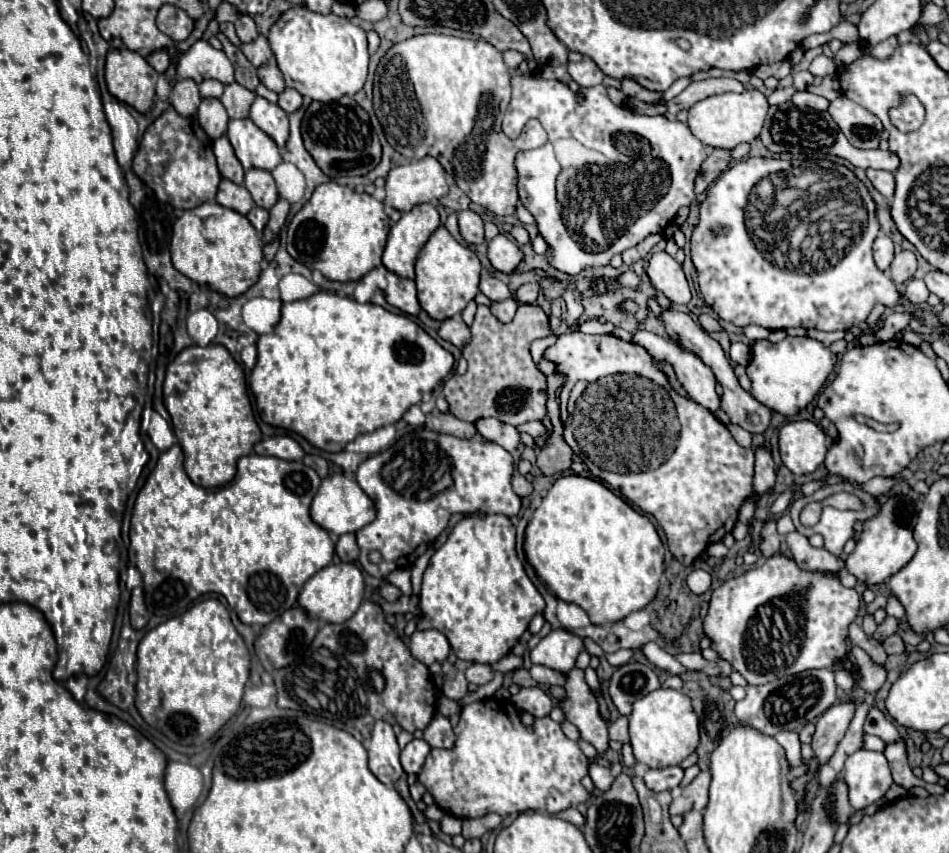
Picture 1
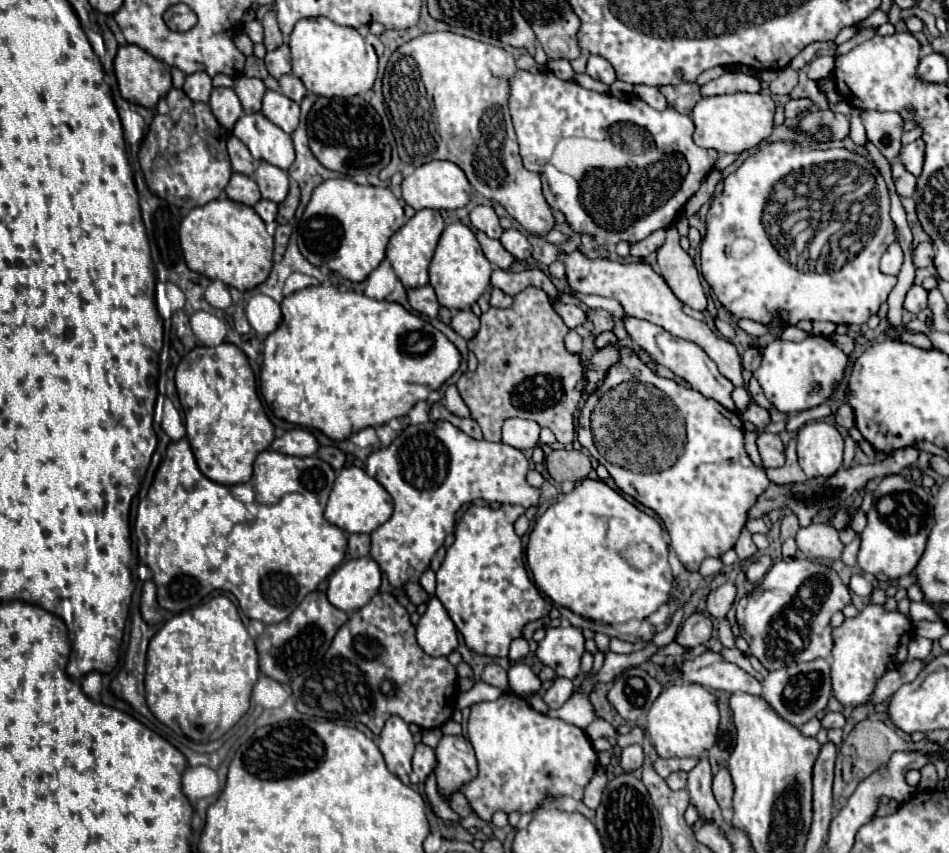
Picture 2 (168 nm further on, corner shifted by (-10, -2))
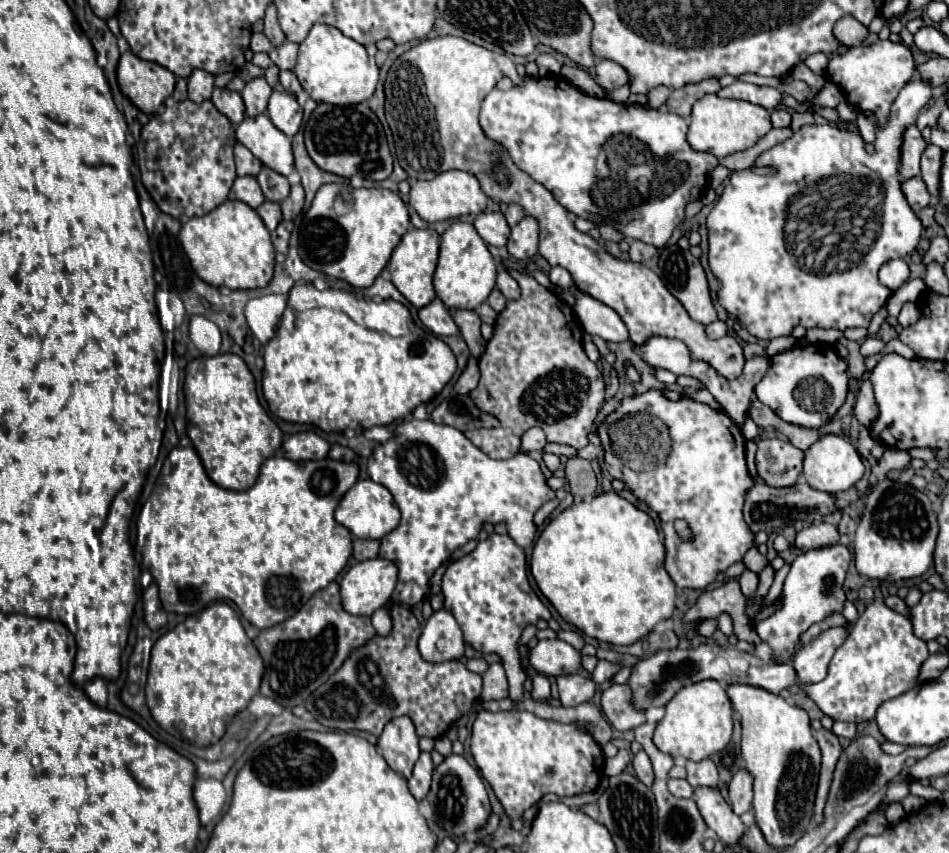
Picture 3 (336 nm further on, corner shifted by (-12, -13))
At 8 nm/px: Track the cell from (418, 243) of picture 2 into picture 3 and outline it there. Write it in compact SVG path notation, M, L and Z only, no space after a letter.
M415 229L411 233L405 233L405 237L395 247L395 251L391 255L391 261L387 265L389 271L391 271L393 285L417 309L429 305L435 299L433 273L435 273L435 265L437 265L437 255L439 255L439 235L433 229Z

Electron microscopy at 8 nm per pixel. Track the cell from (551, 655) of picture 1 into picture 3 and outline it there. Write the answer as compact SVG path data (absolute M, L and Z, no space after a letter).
M541 639L529 655L531 665L543 675L577 673L581 667L581 653L561 639Z

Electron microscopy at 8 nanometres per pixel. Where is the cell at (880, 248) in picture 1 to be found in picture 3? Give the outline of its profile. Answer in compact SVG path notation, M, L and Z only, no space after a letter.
M893 259L887 261L881 269L879 269L879 281L889 287L891 291L899 289L905 281L909 281L909 267L905 263L905 259Z

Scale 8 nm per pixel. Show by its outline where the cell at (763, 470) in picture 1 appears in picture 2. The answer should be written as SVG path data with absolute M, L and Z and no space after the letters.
M759 432L757 448L761 454L763 468L781 468L785 464L785 446L777 434Z

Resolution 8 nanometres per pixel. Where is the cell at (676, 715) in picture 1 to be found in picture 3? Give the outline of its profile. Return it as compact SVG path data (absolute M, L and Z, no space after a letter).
M705 679L683 687L669 703L667 713L659 721L655 729L655 745L673 757L685 757L693 761L701 761L711 757L717 751L723 751L731 741L733 733L733 707L727 697L727 691L715 679Z

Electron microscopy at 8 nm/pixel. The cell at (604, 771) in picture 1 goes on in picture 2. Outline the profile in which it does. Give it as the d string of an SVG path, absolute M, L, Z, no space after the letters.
M631 744L631 746L623 748L619 764L621 764L623 772L633 772L635 768L643 766L643 758L645 758L643 756L643 748L639 744Z

